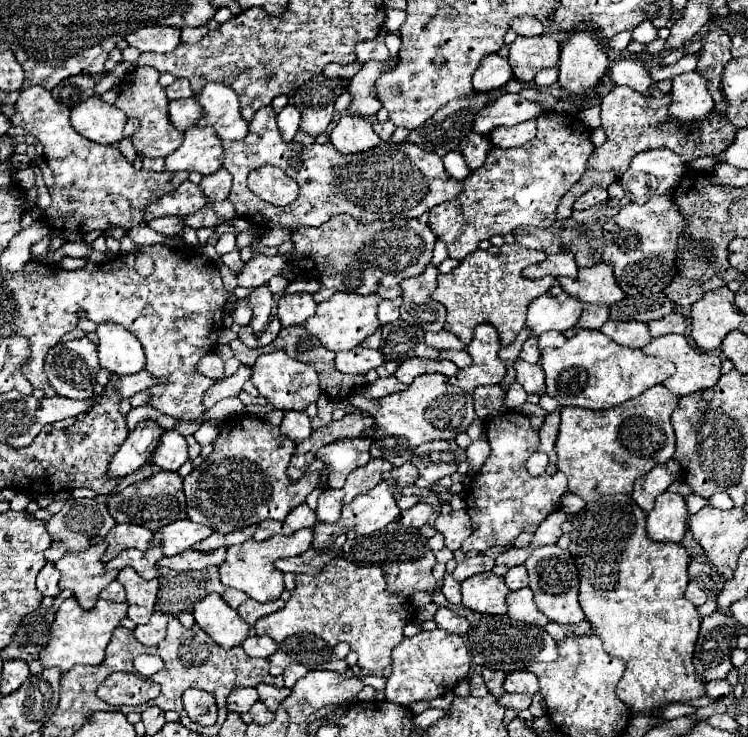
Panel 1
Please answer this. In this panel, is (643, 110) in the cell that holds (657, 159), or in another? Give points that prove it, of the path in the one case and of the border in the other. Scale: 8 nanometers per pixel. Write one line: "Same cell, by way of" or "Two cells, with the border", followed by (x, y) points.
Two cells, with the border (620, 181), (623, 173), (629, 169), (633, 157), (643, 151), (670, 149), (677, 153), (677, 155), (680, 155), (682, 162), (686, 164)

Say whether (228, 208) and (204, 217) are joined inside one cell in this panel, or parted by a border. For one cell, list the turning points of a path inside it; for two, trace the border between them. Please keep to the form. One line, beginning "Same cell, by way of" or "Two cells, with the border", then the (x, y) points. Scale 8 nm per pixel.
Two cells, with the border (210, 206), (215, 210), (217, 217), (220, 220), (224, 221)

